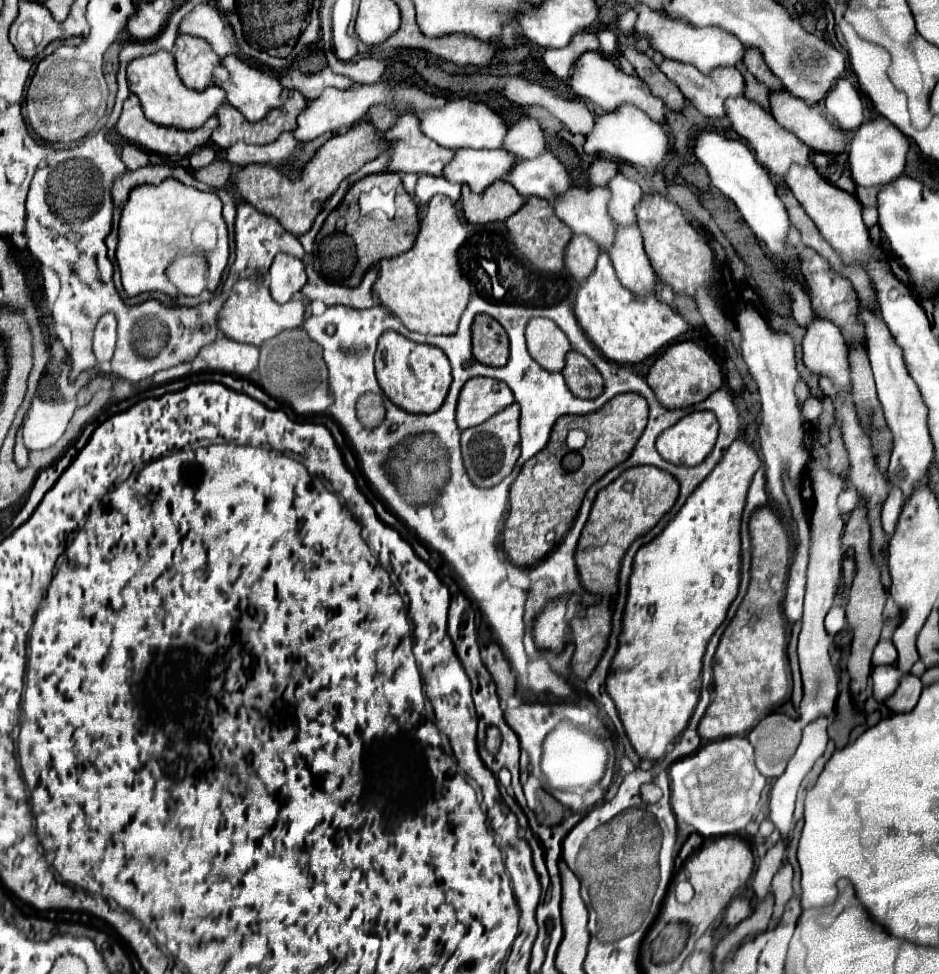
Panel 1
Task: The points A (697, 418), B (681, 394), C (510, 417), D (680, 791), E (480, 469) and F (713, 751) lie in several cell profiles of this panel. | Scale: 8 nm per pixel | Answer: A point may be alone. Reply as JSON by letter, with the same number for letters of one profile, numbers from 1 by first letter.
{"A":1,"B":2,"C":3,"D":4,"E":3,"F":4}

